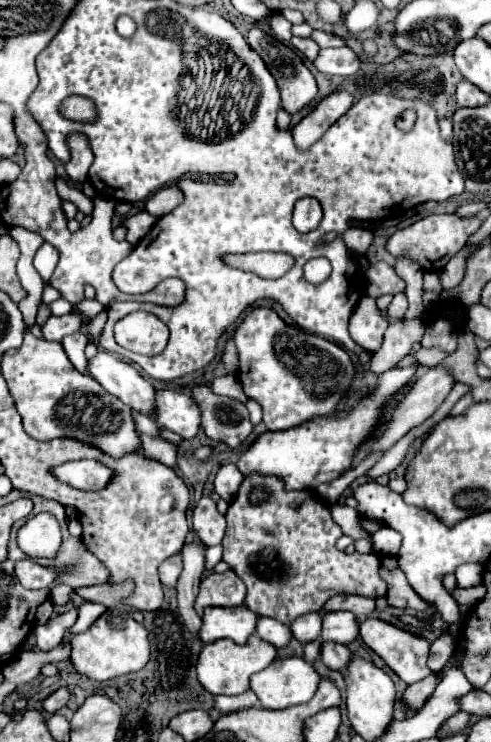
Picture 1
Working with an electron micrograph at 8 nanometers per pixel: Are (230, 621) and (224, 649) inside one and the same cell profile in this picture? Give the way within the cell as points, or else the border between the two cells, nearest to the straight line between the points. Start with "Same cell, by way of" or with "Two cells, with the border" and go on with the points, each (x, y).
Two cells, with the border (203, 644), (213, 643), (220, 639), (231, 639), (238, 645), (246, 645), (249, 638), (256, 632)

